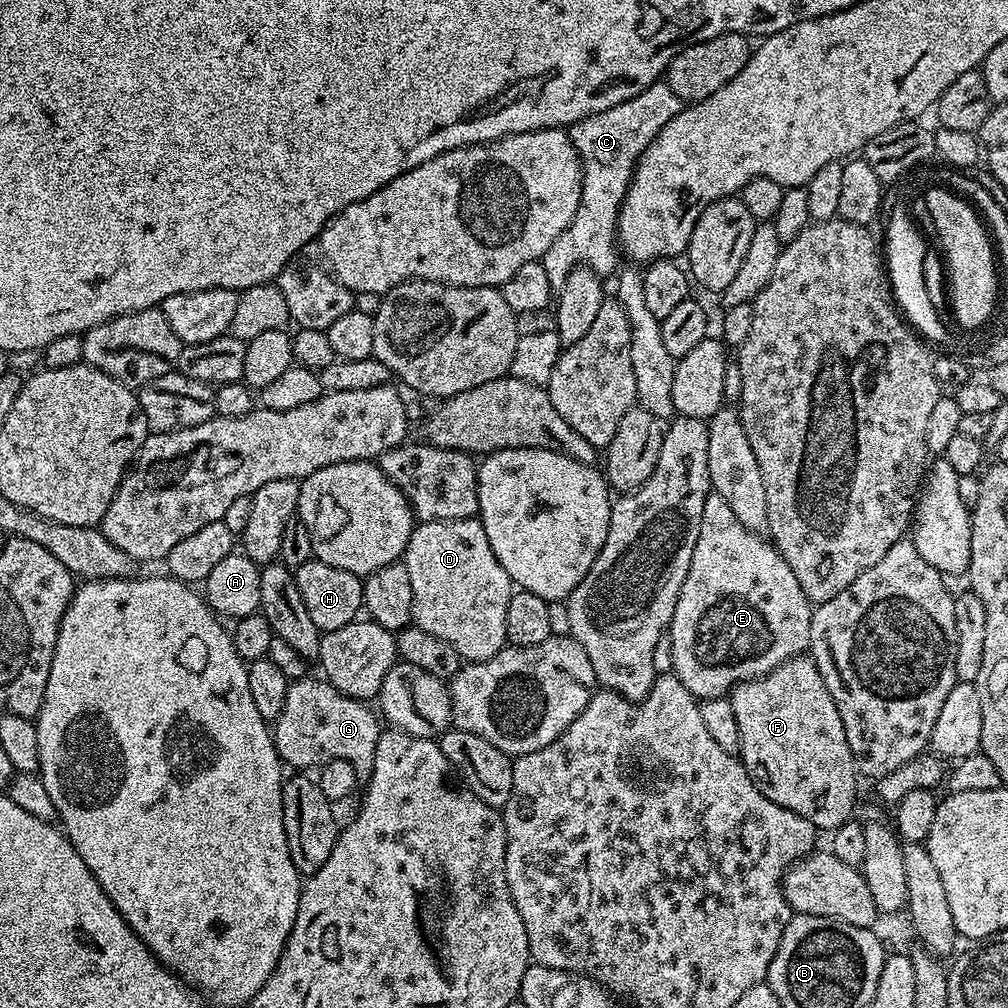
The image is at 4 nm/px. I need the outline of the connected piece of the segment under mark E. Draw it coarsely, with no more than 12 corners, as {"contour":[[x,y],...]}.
{"contour":[[726,498],[702,506],[671,671],[727,697],[807,649],[813,607]]}

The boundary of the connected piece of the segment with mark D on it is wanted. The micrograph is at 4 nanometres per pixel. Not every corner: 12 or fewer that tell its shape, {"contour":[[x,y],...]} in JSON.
{"contour":[[479,519],[426,520],[412,624],[464,662],[508,644],[514,585]]}

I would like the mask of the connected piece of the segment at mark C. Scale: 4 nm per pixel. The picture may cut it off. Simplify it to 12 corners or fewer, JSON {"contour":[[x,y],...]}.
{"contour":[[657,82],[567,129],[582,198],[542,261],[618,271],[616,223],[636,164],[681,107]]}

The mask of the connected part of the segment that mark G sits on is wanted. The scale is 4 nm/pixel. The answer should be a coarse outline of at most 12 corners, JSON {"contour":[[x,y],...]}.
{"contour":[[327,680],[289,683],[271,729],[303,769],[345,760],[367,782],[382,731],[365,701]]}

